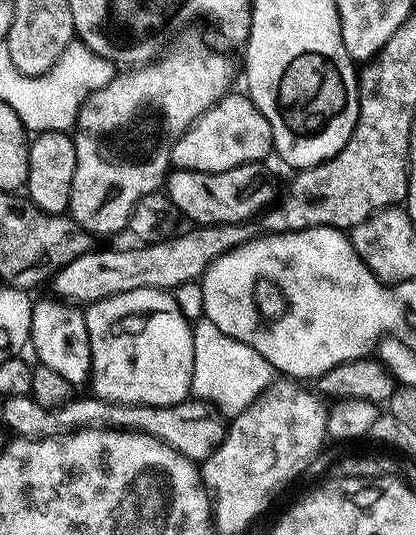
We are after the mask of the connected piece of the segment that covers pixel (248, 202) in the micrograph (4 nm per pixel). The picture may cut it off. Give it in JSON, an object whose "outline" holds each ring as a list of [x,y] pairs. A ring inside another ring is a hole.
{"outline":[[[243,163],[222,173],[172,169],[166,176],[166,194],[181,216],[192,219],[188,221],[193,224],[244,223],[251,215],[259,216],[273,202],[272,183],[262,168],[260,163]]]}

